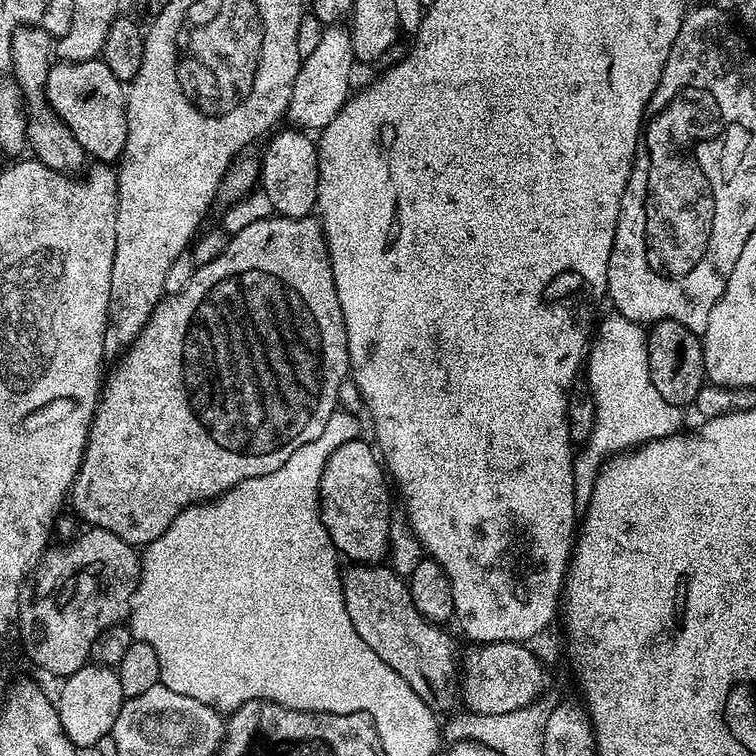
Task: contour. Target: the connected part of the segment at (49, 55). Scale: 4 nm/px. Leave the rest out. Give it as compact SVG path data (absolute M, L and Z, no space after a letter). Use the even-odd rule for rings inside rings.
M25 26L19 28L12 39L12 66L10 76L16 79L18 87L24 91L28 99L26 108L26 123L23 139L31 155L40 160L50 170L61 172L63 176L75 177L86 168L86 153L78 140L70 134L68 127L58 118L55 110L46 103L44 87L46 78L54 63L54 36L44 29L44 26ZM28 140L28 144L27 144Z

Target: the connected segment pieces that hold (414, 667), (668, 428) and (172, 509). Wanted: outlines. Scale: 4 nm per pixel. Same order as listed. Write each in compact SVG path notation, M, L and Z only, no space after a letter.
M353 563L342 572L344 601L354 630L434 710L452 708L458 704L456 676L458 680L458 656L452 636L439 624L429 622L418 612L405 577L393 572L388 566L369 566Z
M611 315L599 321L586 356L586 376L588 372L588 384L592 387L590 398L596 403L596 424L586 441L588 453L577 455L574 460L577 481L585 486L595 481L605 458L635 450L652 440L675 436L684 424L680 413L683 411L665 402L662 394L654 390L645 329L630 318Z
M273 214L232 234L226 252L208 265L197 267L181 293L169 296L156 305L148 325L132 347L123 353L120 362L120 369L113 374L112 381L103 385L96 414L92 418L92 429L88 431L88 444L84 448L80 473L72 484L70 504L76 507L85 525L110 530L127 544L147 546L162 535L166 526L170 526L170 522L174 522L184 508L215 500L246 478L258 478L278 470L278 466L282 466L286 458L298 450L298 446L314 442L314 438L322 434L322 426L326 426L330 414L337 411L339 387L350 376L348 339L342 306L338 306L338 290L334 286L332 263L328 257L328 241L324 238L324 227L319 219L310 215L295 220Z

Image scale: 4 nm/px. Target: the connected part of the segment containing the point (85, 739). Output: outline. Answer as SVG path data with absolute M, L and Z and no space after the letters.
M87 664L82 670L65 677L61 684L63 686L56 705L64 733L78 748L96 746L102 737L111 733L126 699L115 669Z

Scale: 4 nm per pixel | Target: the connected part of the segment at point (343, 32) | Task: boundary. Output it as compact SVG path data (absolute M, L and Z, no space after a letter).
M340 24L327 25L317 49L301 61L300 70L291 88L287 121L292 121L293 127L302 130L316 132L324 129L337 116L350 95L350 78L355 64L351 31Z

